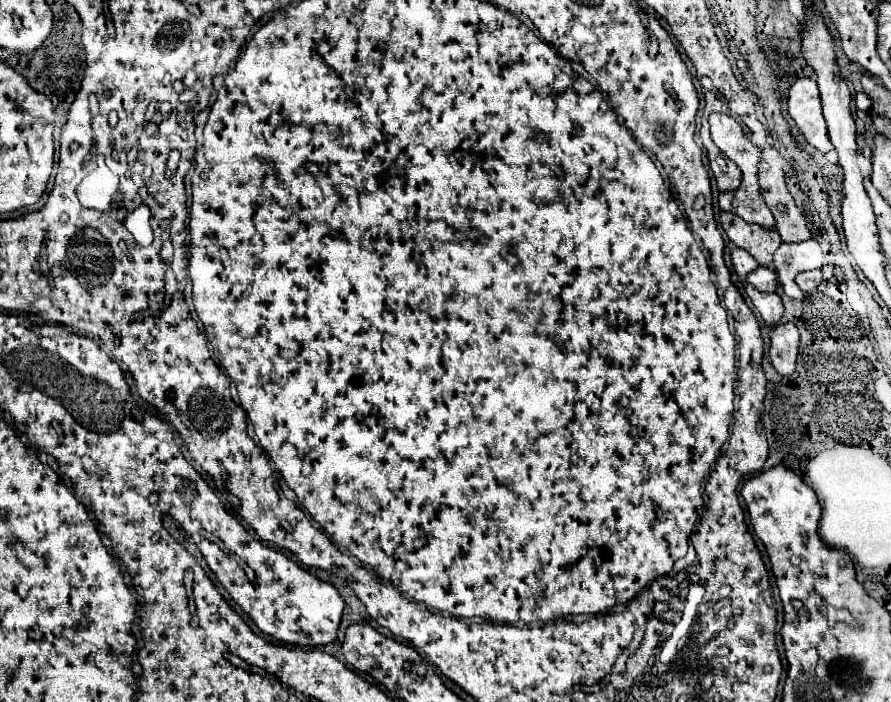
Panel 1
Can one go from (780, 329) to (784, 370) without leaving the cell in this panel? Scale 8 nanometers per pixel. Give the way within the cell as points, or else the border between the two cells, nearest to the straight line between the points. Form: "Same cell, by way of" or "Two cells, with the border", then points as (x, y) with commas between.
Same cell, by way of (785, 350)

